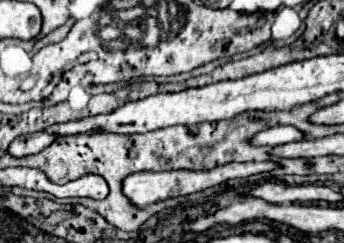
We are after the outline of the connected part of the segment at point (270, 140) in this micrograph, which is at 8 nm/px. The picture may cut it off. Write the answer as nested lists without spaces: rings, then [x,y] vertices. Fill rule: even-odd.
[[[276,126],[270,130],[264,130],[252,138],[252,144],[258,146],[278,146],[286,142],[298,142],[302,140],[302,132],[292,128],[292,126]]]

